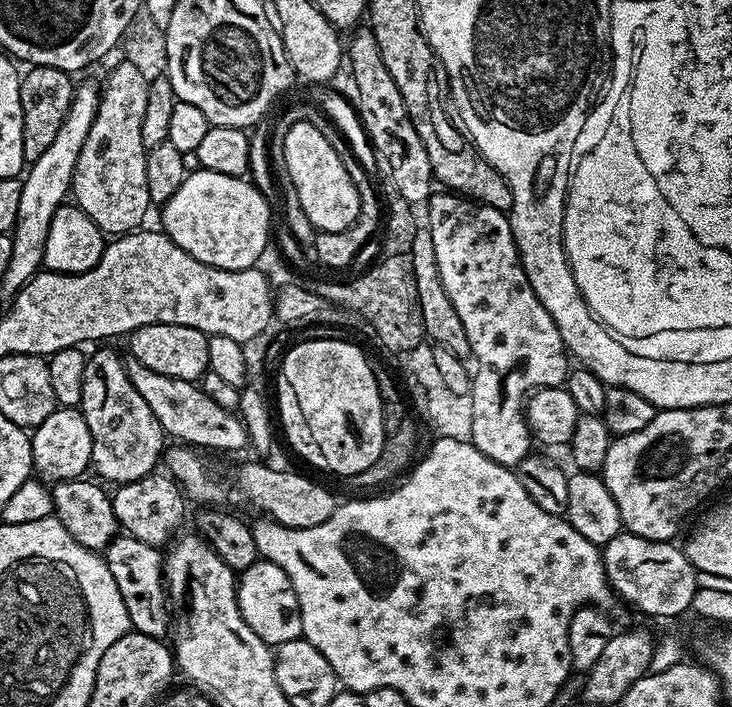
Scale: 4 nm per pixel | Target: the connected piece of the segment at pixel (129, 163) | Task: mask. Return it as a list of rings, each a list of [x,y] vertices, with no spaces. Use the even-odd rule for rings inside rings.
[[[121,62],[109,74],[104,88],[102,84],[100,105],[98,106],[98,114],[94,118],[94,126],[90,126],[90,134],[86,134],[82,154],[78,154],[71,195],[79,208],[105,234],[127,234],[139,229],[143,225],[140,223],[143,222],[144,215],[147,214],[148,208],[150,209],[148,191],[146,190],[146,149],[142,146],[142,114],[146,114],[148,82],[137,66],[127,62]]]

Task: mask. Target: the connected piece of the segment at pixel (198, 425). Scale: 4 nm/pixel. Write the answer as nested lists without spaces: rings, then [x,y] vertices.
[[[131,355],[124,360],[124,368],[134,388],[150,404],[150,409],[153,410],[165,433],[171,439],[172,436],[176,439],[173,441],[183,442],[200,450],[217,448],[220,452],[236,452],[249,443],[248,431],[244,428],[239,415],[233,409],[218,406],[218,402],[207,396],[199,383],[182,378],[170,378],[166,374],[154,374],[150,366],[142,366],[142,362],[138,362],[138,358]]]

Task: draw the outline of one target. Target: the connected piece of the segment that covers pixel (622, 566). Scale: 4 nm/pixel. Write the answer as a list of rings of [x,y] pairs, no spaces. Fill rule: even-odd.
[[[627,530],[610,538],[610,542],[603,545],[602,555],[613,593],[648,616],[680,616],[684,611],[687,613],[697,590],[697,571],[683,551],[674,545],[666,540],[647,540]]]

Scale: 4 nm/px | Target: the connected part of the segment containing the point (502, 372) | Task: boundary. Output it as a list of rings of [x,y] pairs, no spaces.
[[[451,190],[433,191],[426,201],[427,208],[428,221],[426,221],[426,224],[431,231],[432,241],[434,242],[434,258],[438,262],[438,274],[442,278],[442,286],[446,290],[450,302],[454,302],[454,310],[458,310],[458,318],[462,318],[462,326],[466,326],[466,338],[470,338],[470,350],[472,351],[471,359],[473,361],[476,360],[476,368],[474,364],[474,371],[471,373],[472,387],[470,395],[472,397],[472,409],[474,410],[474,426],[472,427],[470,443],[482,454],[486,454],[486,458],[490,458],[499,464],[515,466],[518,462],[522,462],[522,458],[529,456],[534,448],[534,437],[532,431],[528,429],[526,401],[529,395],[535,392],[537,388],[559,388],[565,383],[570,371],[570,364],[568,364],[570,353],[564,347],[564,339],[554,322],[554,318],[550,318],[546,306],[542,306],[542,302],[538,302],[538,298],[526,278],[526,270],[522,266],[520,255],[514,242],[511,219],[496,208],[478,204],[476,201],[469,200]]]

